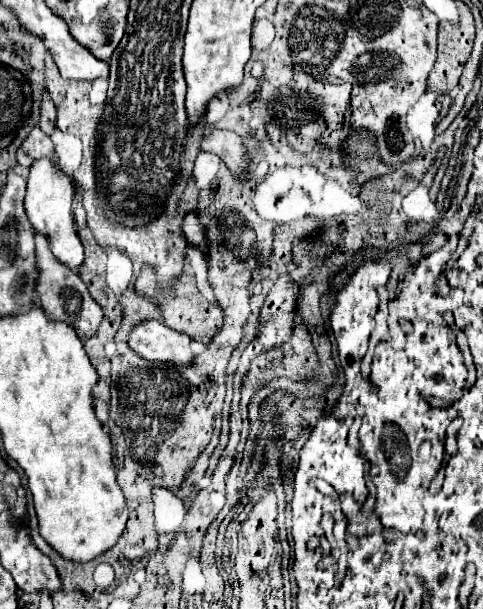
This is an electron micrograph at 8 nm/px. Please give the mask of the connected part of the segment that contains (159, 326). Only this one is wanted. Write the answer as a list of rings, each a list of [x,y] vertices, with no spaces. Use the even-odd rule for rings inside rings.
[[[146,320],[138,324],[128,338],[128,346],[148,362],[162,358],[176,366],[190,364],[194,354],[190,350],[190,338],[164,326],[160,320]]]

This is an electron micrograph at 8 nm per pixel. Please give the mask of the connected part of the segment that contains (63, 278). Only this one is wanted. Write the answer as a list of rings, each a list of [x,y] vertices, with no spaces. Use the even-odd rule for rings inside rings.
[[[34,232],[34,240],[36,240],[36,270],[40,270],[40,276],[36,280],[36,302],[46,310],[48,316],[52,316],[52,320],[62,320],[68,322],[76,328],[78,336],[82,340],[88,340],[94,330],[96,324],[100,324],[104,320],[104,310],[100,310],[100,304],[96,304],[96,300],[92,300],[86,284],[80,280],[78,272],[72,272],[66,264],[60,264],[50,248],[48,248],[48,240],[44,240],[44,236],[40,236],[40,232]]]

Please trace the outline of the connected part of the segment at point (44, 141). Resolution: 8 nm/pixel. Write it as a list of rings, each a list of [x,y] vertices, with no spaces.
[[[36,126],[28,134],[28,138],[22,142],[22,146],[16,150],[16,160],[20,166],[30,168],[30,164],[42,156],[54,156],[56,158],[56,152],[54,152],[52,140]]]

